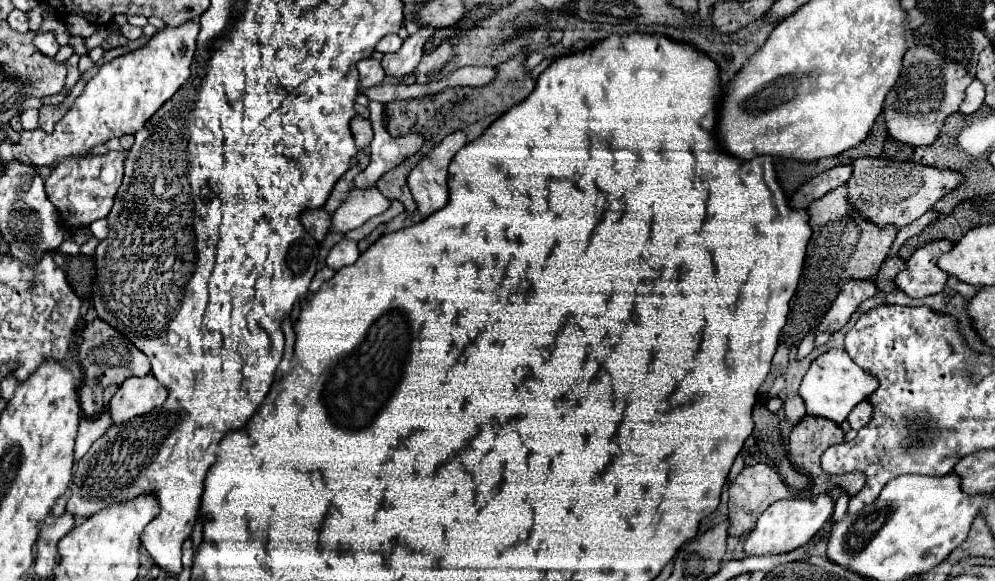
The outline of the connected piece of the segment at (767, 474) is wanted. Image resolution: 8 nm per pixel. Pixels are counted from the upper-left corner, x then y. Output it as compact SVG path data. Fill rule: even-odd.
M758 463L755 466L745 466L739 476L729 484L729 518L731 518L731 526L729 526L729 536L747 536L751 534L751 530L755 528L757 518L761 516L761 512L771 506L773 502L781 500L781 498L801 498L807 492L791 492L785 483L782 482L780 476L773 468L765 463Z

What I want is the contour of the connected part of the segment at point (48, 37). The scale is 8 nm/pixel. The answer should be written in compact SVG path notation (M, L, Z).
M41 32L35 36L35 46L45 54L45 56L55 56L59 52L59 44L55 38L55 32Z

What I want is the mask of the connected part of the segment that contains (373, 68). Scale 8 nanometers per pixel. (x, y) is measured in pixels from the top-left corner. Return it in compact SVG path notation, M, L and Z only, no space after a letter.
M367 58L367 60L357 62L357 70L359 70L359 80L361 80L363 88L377 86L385 78L385 70L381 66L381 60L375 60L375 58Z

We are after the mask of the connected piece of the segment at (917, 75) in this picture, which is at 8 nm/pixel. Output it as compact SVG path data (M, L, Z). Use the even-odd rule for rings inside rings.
M913 46L905 54L903 72L895 88L887 94L885 100L885 120L889 134L911 146L933 144L943 130L945 118L959 110L965 100L967 86L975 80L975 68L967 70L955 60L945 58L929 46Z

